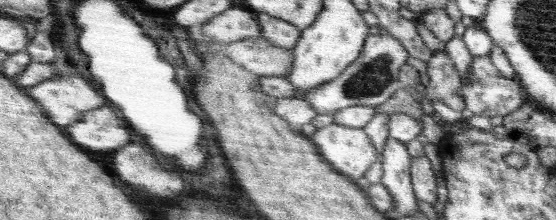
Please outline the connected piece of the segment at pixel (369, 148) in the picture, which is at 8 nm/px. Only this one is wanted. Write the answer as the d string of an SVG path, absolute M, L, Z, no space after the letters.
M335 123L319 128L311 137L324 159L338 172L353 180L362 178L372 164L379 162L380 152L373 146L367 132Z

